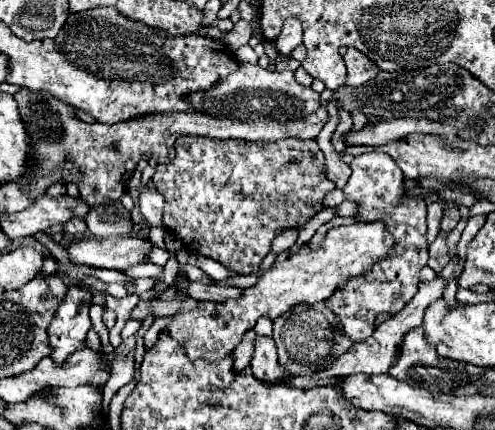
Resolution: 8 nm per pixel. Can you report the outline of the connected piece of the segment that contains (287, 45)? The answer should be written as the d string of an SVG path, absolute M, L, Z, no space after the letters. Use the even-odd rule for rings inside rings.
M289 18L285 20L281 33L276 39L276 46L284 55L290 55L293 49L302 43L303 28L301 22L297 18Z

